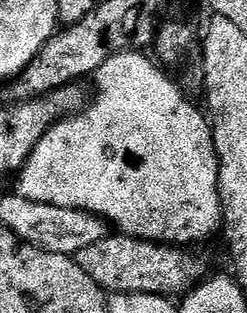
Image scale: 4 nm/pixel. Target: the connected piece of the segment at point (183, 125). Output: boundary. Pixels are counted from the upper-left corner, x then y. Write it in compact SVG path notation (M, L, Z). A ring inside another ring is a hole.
M140 50L120 52L110 58L96 71L96 101L89 103L83 112L59 120L38 142L38 146L30 154L27 164L20 169L19 195L30 198L30 202L44 202L50 206L60 206L70 210L90 212L93 216L112 224L113 229L119 230L123 235L133 236L139 240L153 240L156 244L170 244L173 246L196 246L203 240L208 240L212 235L219 233L222 228L222 213L220 210L220 191L218 190L218 170L220 163L216 157L216 147L212 141L212 125L205 113L200 112L180 93L180 88L167 76L165 69L158 66L155 59L147 60L145 53Z

